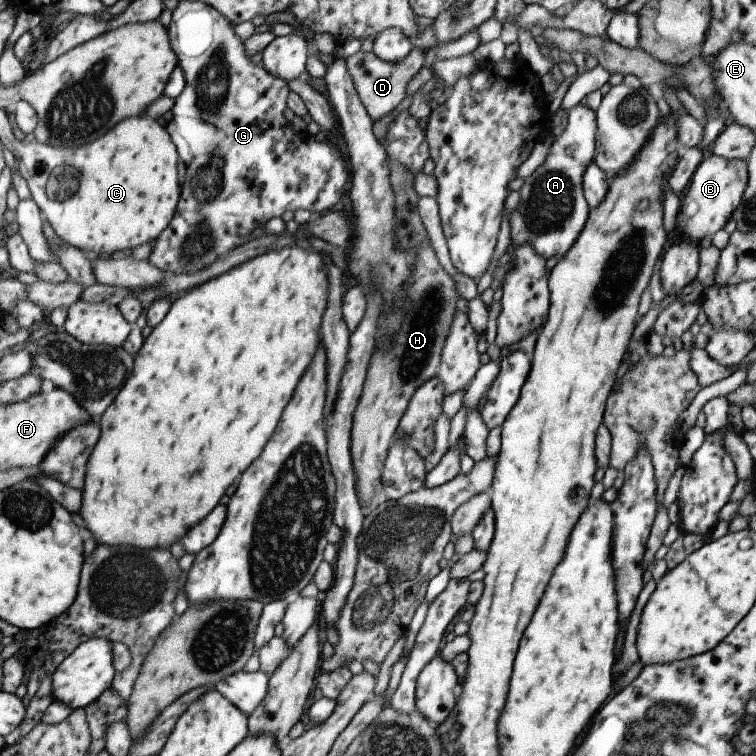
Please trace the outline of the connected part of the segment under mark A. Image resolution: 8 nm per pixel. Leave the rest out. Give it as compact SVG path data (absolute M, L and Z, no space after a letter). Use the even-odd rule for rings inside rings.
M577 105L567 111L566 117L567 126L551 144L544 162L527 178L523 178L523 184L518 190L517 208L513 208L512 216L508 220L512 234L510 243L513 246L529 244L533 248L533 252L537 256L541 256L543 260L554 257L558 261L563 258L563 254L571 248L577 234L581 232L581 228L587 220L587 212L590 210L583 197L582 176L585 168L593 161L596 150L596 116L589 108Z

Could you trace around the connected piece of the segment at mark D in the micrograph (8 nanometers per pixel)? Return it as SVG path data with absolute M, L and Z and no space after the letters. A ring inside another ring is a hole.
M415 47L397 64L387 64L373 56L372 52L359 50L345 58L347 74L351 76L351 82L357 92L357 97L365 108L366 114L373 122L383 118L393 110L405 97L405 88L411 82L411 78L423 67L423 50Z

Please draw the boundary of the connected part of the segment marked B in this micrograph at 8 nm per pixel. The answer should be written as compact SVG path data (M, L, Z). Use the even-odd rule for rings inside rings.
M716 155L707 156L707 158L699 162L699 166L695 168L689 185L680 200L680 209L675 218L675 239L673 239L664 250L661 257L661 266L659 266L659 284L664 294L679 294L681 289L689 285L695 278L697 270L699 270L699 246L698 242L705 236L711 237L722 230L725 224L730 220L733 210L739 206L743 195L743 190L747 186L747 162L746 160L726 160Z

